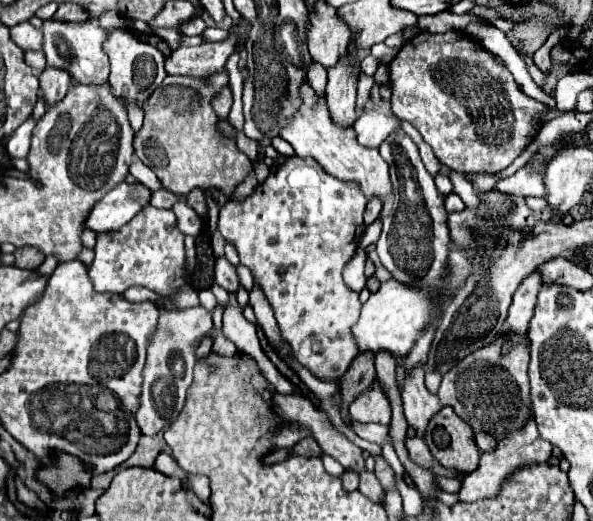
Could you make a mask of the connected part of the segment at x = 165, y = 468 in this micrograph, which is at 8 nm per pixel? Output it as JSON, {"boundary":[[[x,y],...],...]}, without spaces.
{"boundary":[[[160,452],[160,454],[156,456],[156,460],[154,460],[154,468],[156,468],[158,472],[166,474],[166,476],[176,476],[176,478],[180,478],[184,484],[188,484],[188,476],[186,476],[186,472],[184,472],[184,470],[172,460],[172,456],[166,454],[166,452]]]}

